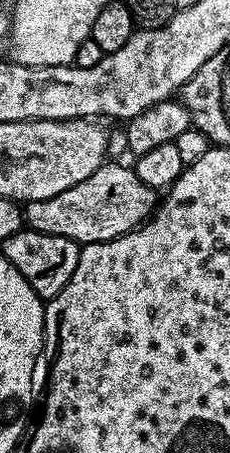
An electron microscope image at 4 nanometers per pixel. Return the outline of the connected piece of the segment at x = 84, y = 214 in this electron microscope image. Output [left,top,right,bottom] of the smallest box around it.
[25,164,160,244]

